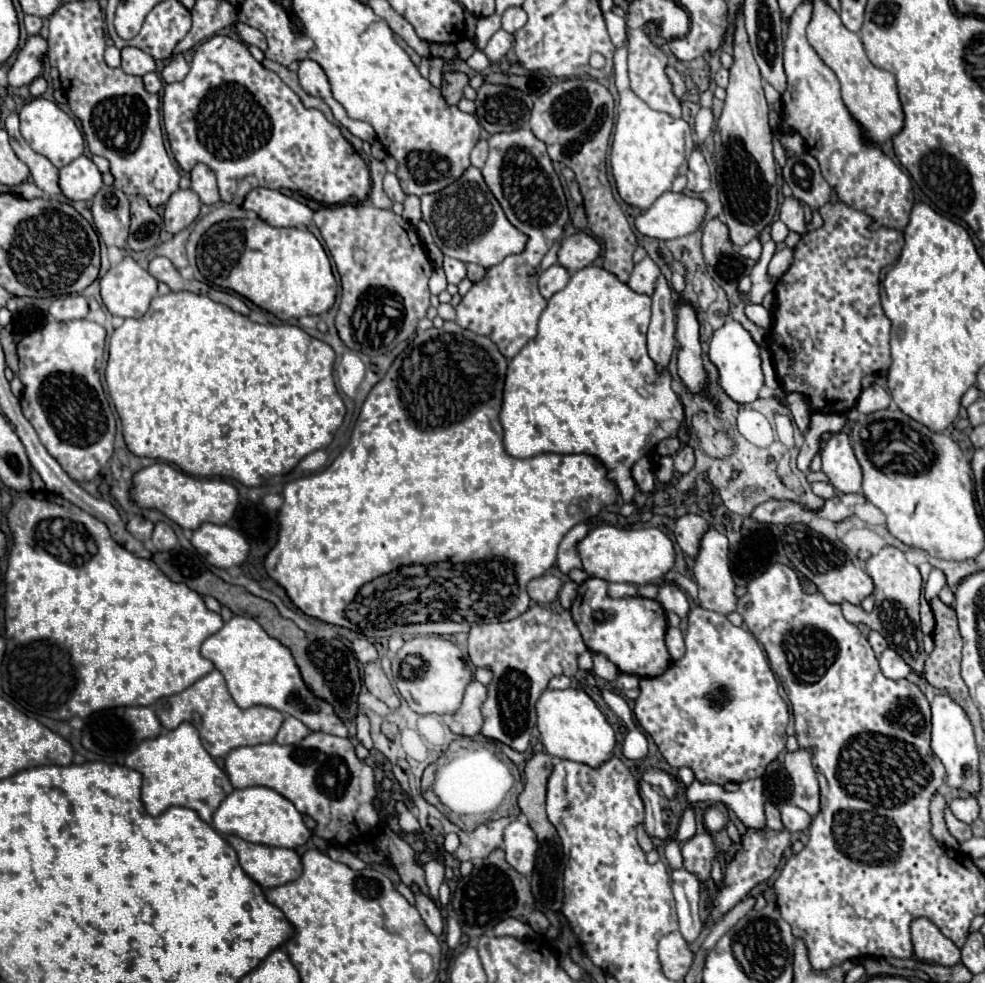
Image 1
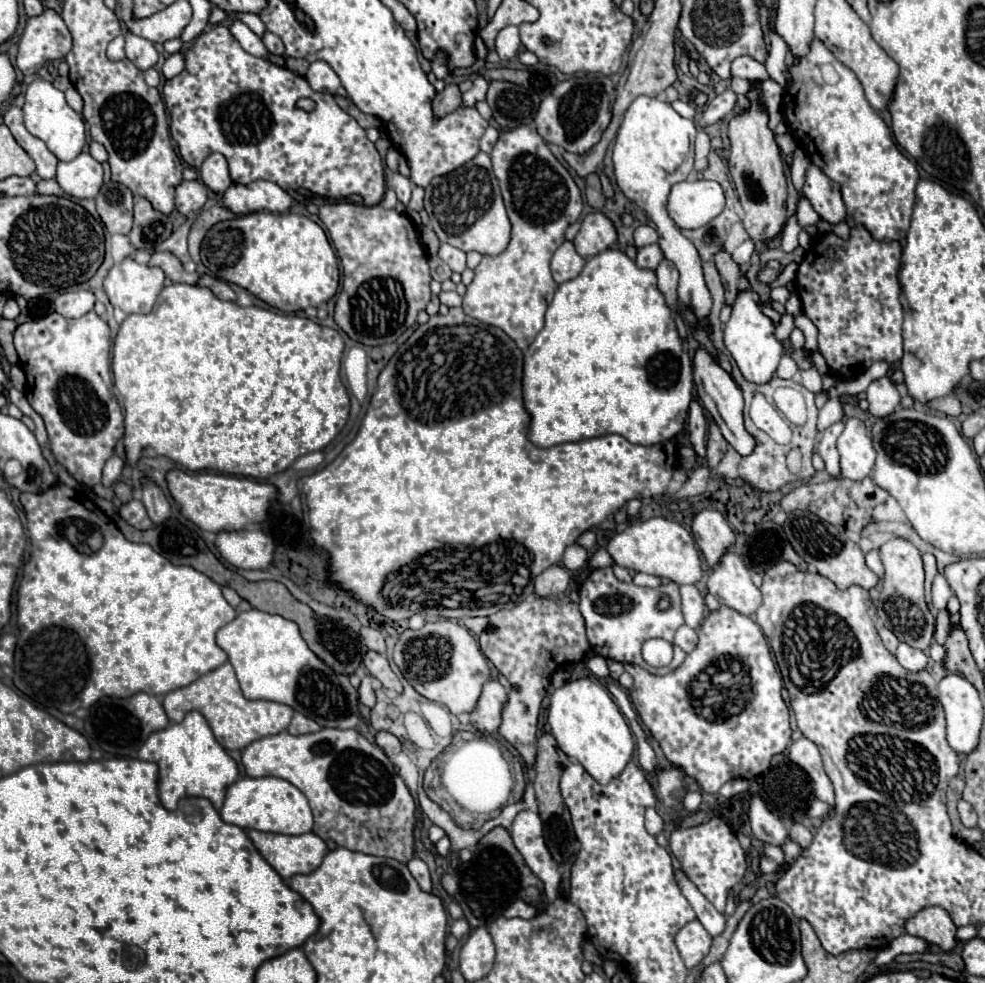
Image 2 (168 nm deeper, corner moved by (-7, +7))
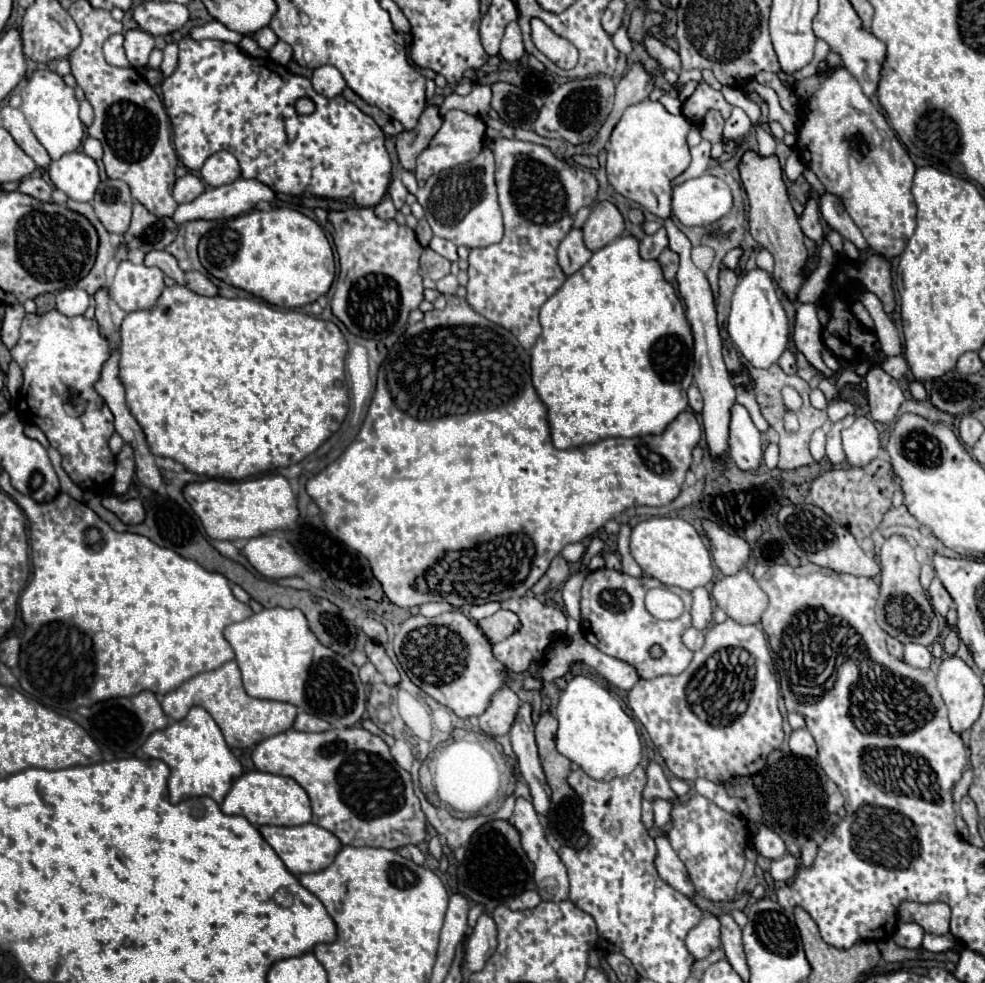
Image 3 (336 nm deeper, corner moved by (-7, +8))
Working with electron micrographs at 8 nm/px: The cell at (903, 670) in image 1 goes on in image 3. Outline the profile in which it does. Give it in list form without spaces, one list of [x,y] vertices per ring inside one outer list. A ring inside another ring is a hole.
[[[905,644],[903,660],[905,660],[909,666],[915,666],[915,668],[929,668],[931,662],[933,662],[933,656],[931,656],[931,652],[929,652],[925,646],[921,646],[921,644]]]

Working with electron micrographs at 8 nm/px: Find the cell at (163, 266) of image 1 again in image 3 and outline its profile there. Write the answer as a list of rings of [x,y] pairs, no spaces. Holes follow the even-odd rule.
[[[157,250],[149,252],[145,256],[145,266],[157,266],[165,276],[173,278],[177,284],[185,284],[185,272],[179,268],[177,258],[171,256],[165,250],[161,250],[161,252],[157,252]]]

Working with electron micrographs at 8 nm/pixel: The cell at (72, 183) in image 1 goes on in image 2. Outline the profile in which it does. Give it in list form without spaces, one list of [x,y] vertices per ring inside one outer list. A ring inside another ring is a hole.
[[[89,153],[77,155],[73,161],[57,165],[57,183],[77,199],[93,199],[103,185],[103,167]]]

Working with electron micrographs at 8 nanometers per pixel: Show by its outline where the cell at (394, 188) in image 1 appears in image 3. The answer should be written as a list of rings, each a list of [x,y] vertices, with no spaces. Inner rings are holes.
[[[393,178],[391,180],[391,186],[389,186],[389,196],[395,204],[395,208],[399,210],[403,204],[405,204],[405,198],[407,198],[407,188],[403,186],[403,182],[399,178]]]

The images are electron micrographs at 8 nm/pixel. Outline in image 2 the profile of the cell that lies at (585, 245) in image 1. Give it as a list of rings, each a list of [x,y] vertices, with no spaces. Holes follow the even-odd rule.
[[[593,211],[583,219],[581,229],[573,239],[577,253],[585,259],[609,249],[615,241],[617,241],[617,231],[613,221],[599,211]]]

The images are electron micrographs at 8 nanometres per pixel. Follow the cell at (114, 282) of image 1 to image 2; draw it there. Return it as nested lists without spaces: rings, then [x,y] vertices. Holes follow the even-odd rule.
[[[125,259],[117,265],[113,265],[113,269],[109,271],[109,275],[105,279],[105,293],[111,301],[111,305],[121,307],[125,313],[149,313],[163,289],[163,281],[165,281],[165,275],[159,267],[141,265],[133,259]]]

